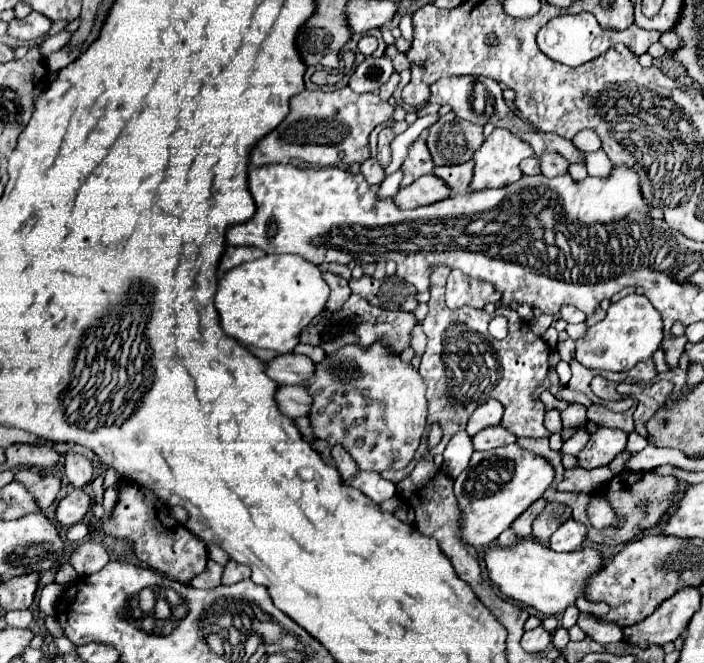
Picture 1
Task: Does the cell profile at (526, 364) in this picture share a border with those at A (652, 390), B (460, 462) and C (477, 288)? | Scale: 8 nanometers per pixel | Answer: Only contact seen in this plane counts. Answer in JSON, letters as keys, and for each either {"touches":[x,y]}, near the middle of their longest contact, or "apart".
{"A":"apart","B":{"touches":[449,439]},"C":{"touches":[456,307]}}

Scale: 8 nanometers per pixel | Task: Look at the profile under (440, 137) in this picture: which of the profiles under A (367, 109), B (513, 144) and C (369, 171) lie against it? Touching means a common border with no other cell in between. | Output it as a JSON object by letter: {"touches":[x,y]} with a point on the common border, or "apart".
{"A":"apart","B":{"touches":[478,147]},"C":"apart"}

